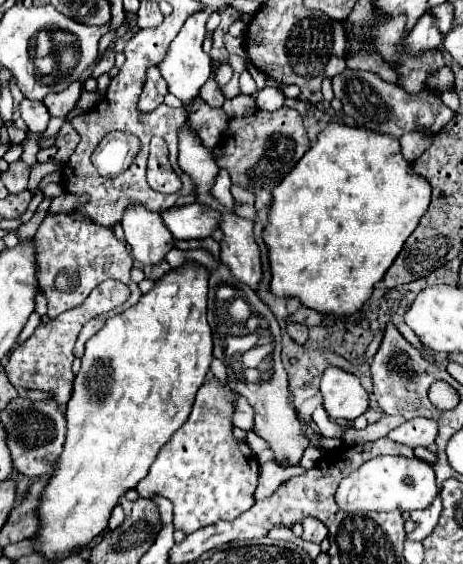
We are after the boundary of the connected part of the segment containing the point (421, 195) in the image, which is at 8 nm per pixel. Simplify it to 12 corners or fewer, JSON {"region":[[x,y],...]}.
{"region":[[330,122],[272,192],[272,294],[370,298],[430,208],[400,142]]}

